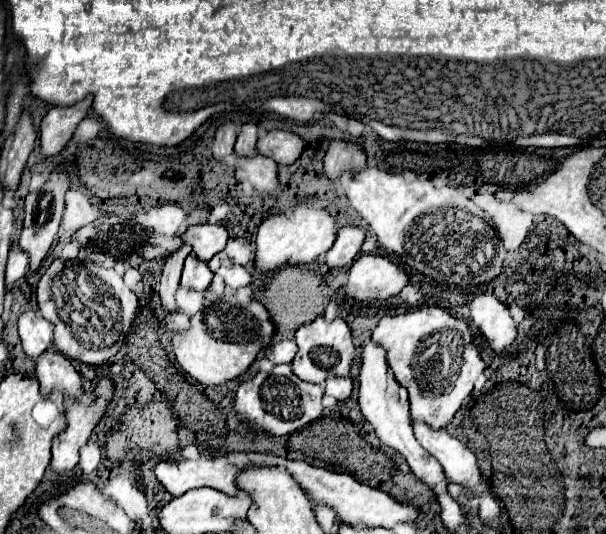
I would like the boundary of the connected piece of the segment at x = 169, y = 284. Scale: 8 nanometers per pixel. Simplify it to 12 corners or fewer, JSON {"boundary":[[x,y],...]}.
{"boundary":[[182,244],[166,258],[160,298],[166,312],[176,312],[174,292],[184,258],[192,252]]}

